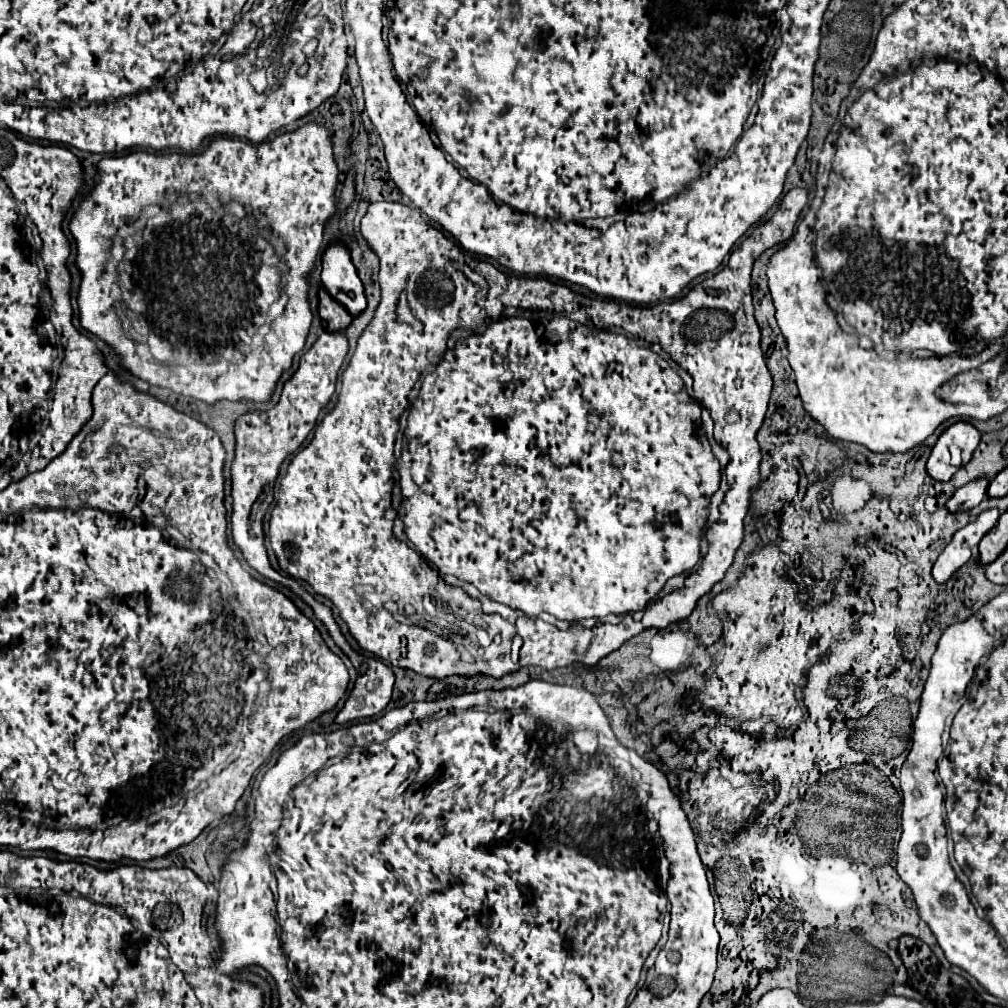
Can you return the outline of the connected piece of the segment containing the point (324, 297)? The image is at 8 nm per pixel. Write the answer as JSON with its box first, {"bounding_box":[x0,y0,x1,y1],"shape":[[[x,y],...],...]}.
{"bounding_box":[318,289,352,333],"shape":[[[320,289],[318,297],[320,297],[318,313],[320,313],[320,317],[322,317],[324,325],[326,325],[326,331],[328,333],[344,331],[352,323],[350,313],[346,313],[346,309],[342,309],[342,305],[338,305],[324,289]]]}

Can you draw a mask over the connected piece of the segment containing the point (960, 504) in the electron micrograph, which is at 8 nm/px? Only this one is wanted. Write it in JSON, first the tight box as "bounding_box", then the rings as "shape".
{"bounding_box":[944,477,988,513],"shape":[[[984,477],[976,479],[972,483],[966,483],[964,487],[960,487],[960,489],[954,491],[954,495],[946,501],[944,507],[950,513],[970,511],[970,509],[974,509],[986,497],[986,487],[988,487],[988,481]]]}

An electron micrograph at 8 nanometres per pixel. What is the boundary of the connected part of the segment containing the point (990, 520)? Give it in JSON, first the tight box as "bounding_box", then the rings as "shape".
{"bounding_box":[932,509,998,583],"shape":[[[988,509],[976,521],[954,533],[952,541],[946,545],[946,549],[940,553],[932,567],[932,577],[936,583],[946,583],[962,565],[968,563],[974,547],[978,547],[980,539],[996,525],[998,517],[998,509]]]}

